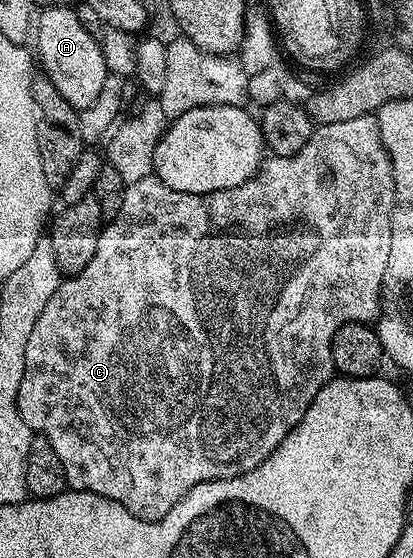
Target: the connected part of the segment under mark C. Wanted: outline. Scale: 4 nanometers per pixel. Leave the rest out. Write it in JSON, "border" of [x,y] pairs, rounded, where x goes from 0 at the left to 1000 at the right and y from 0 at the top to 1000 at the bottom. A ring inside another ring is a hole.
{"border":[[[906,206],[862,210],[852,217],[782,220],[763,226],[746,260],[736,260],[736,267],[726,267],[726,274],[717,274],[707,281],[646,283],[613,317],[591,324],[591,332],[571,332],[564,339],[516,342],[501,349],[436,346],[426,339],[397,332],[397,324],[387,324],[370,310],[339,324],[312,330],[300,346],[300,367],[291,367],[291,382],[247,409],[242,432],[232,437],[232,455],[225,457],[223,468],[213,468],[213,475],[203,475],[203,482],[194,482],[194,489],[153,498],[136,525],[126,525],[126,539],[116,539],[116,547],[107,547],[107,561],[97,561],[97,575],[87,575],[87,582],[77,582],[77,604],[68,604],[68,633],[58,633],[58,683],[48,683],[48,704],[44,706],[48,747],[58,747],[58,762],[68,762],[85,781],[111,787],[126,797],[126,805],[136,805],[136,819],[145,819],[145,833],[155,833],[162,875],[174,880],[211,880],[213,884],[232,884],[242,891],[276,894],[291,905],[300,905],[300,912],[310,912],[310,919],[361,937],[375,937],[380,930],[395,930],[416,912],[416,905],[436,900],[475,869],[501,866],[516,858],[559,858],[630,835],[663,810],[668,797],[678,797],[678,790],[688,790],[688,783],[697,783],[697,776],[707,776],[714,762],[731,753],[746,726],[755,726],[765,704],[775,704],[775,697],[785,697],[785,690],[811,677],[814,667],[799,620],[814,590],[823,590],[823,582],[835,579],[903,581],[918,570],[920,559],[927,556],[927,552],[923,554],[925,505],[937,505],[939,500],[939,446],[949,441],[949,382],[956,369],[952,290],[944,287],[942,272],[935,271],[930,253],[923,249],[923,235]]]}

